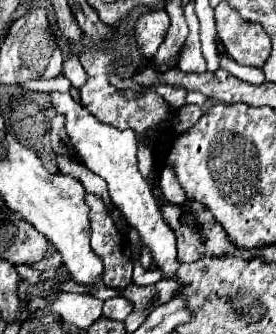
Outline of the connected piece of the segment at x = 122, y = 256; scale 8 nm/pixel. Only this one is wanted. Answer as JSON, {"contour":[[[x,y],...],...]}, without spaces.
{"contour":[[[87,194],[85,202],[91,208],[91,248],[103,260],[103,284],[109,288],[125,290],[133,272],[131,250],[107,214],[103,200],[95,194]]]}

